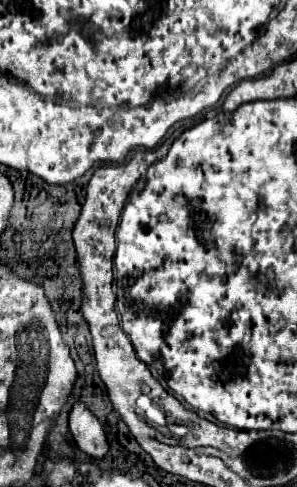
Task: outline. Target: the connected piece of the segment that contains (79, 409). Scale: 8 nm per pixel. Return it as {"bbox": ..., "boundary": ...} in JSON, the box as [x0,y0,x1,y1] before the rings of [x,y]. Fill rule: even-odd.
{"bbox":[69,402,109,458],"boundary":[[[83,402],[73,404],[73,408],[69,412],[69,430],[71,430],[77,446],[85,454],[89,454],[93,458],[103,458],[107,454],[109,444],[105,438],[105,430]]]}

